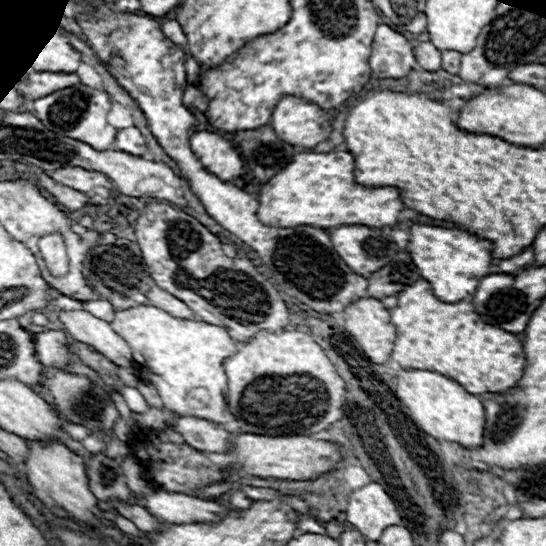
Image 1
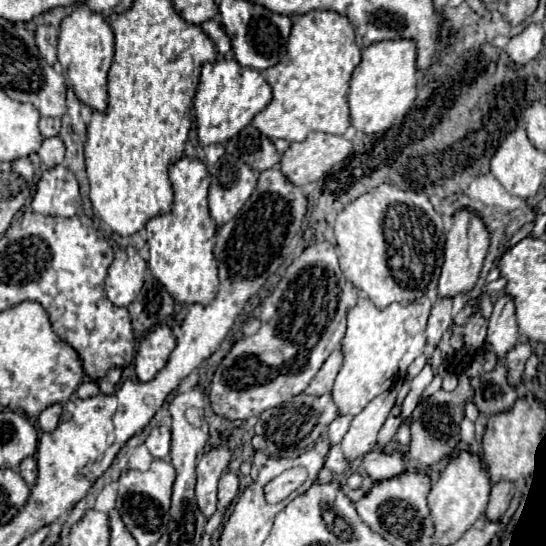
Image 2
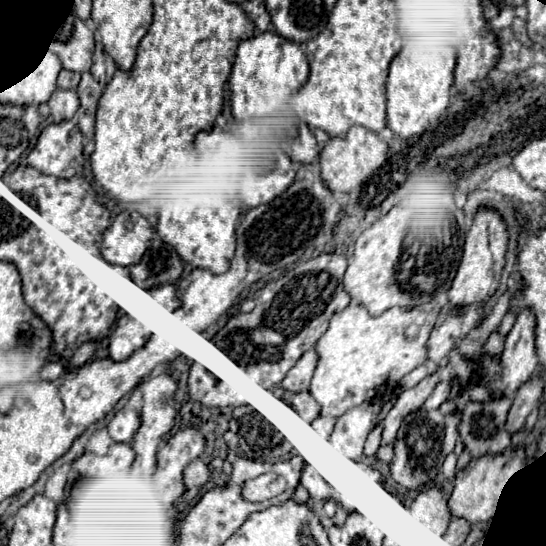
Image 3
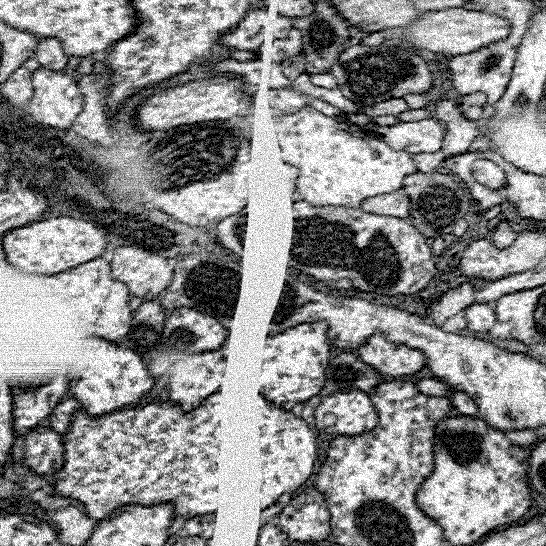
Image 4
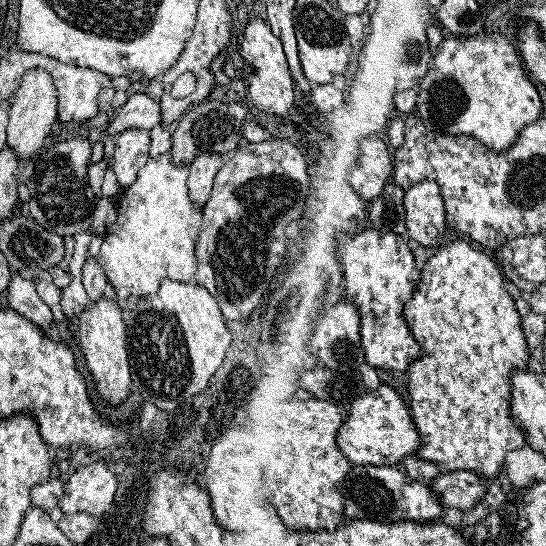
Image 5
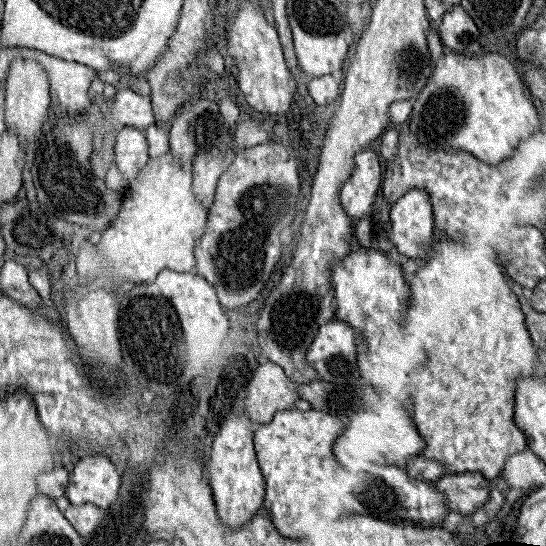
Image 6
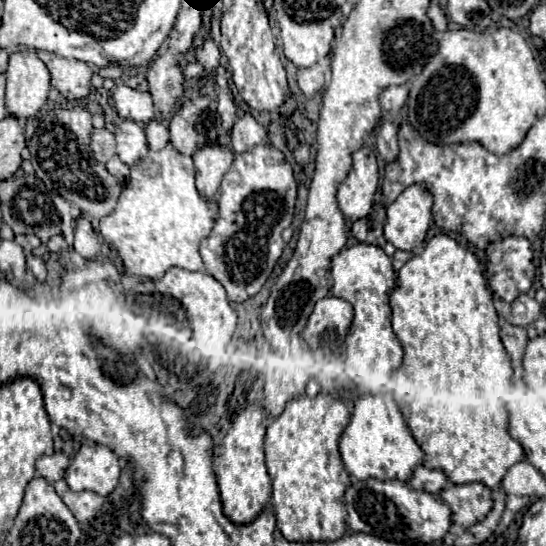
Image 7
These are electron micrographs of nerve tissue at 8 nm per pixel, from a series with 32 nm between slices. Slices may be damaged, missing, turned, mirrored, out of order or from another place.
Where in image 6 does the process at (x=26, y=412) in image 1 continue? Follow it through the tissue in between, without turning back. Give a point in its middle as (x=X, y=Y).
(x=27, y=98)

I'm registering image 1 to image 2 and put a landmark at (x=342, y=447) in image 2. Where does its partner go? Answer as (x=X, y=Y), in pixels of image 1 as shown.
(x=77, y=311)

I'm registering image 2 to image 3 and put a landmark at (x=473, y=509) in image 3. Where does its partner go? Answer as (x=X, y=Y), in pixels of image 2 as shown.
(x=509, y=471)

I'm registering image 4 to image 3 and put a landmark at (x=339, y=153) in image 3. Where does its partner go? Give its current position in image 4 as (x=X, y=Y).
(x=140, y=282)

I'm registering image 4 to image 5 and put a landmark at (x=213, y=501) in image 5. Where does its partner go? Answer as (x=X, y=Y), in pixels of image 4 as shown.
(x=35, y=226)

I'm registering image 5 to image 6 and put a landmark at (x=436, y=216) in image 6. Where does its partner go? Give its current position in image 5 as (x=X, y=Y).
(x=446, y=207)

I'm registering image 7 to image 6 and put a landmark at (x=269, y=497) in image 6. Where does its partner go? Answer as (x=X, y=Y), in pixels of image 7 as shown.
(x=275, y=500)

